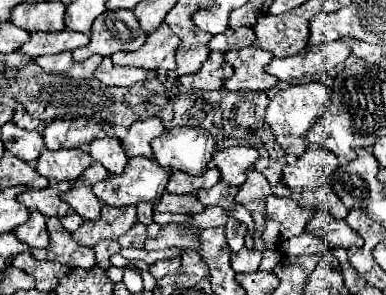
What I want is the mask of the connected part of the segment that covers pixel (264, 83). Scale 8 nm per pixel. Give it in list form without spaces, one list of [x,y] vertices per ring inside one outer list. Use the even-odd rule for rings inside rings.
[[[246,47],[226,53],[226,61],[234,67],[234,75],[226,79],[224,87],[230,91],[266,91],[272,89],[278,79],[268,75],[264,67],[272,61],[272,53],[260,47]]]

